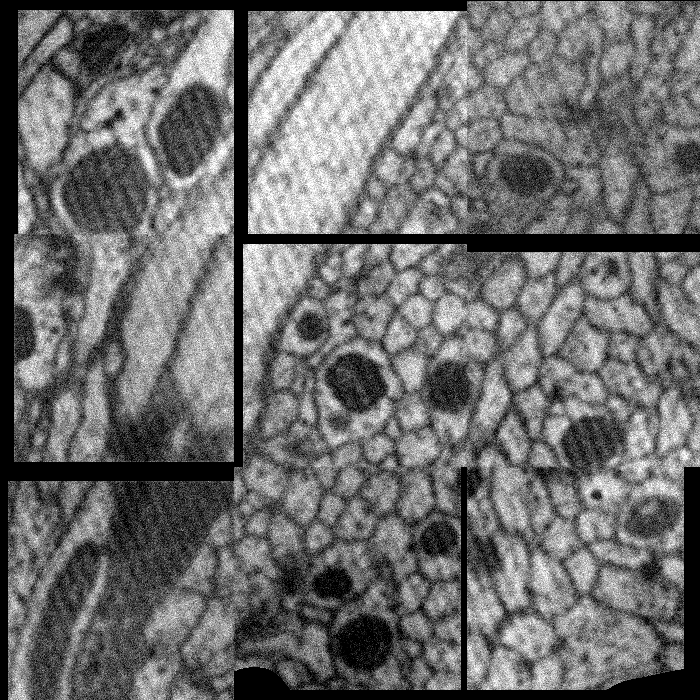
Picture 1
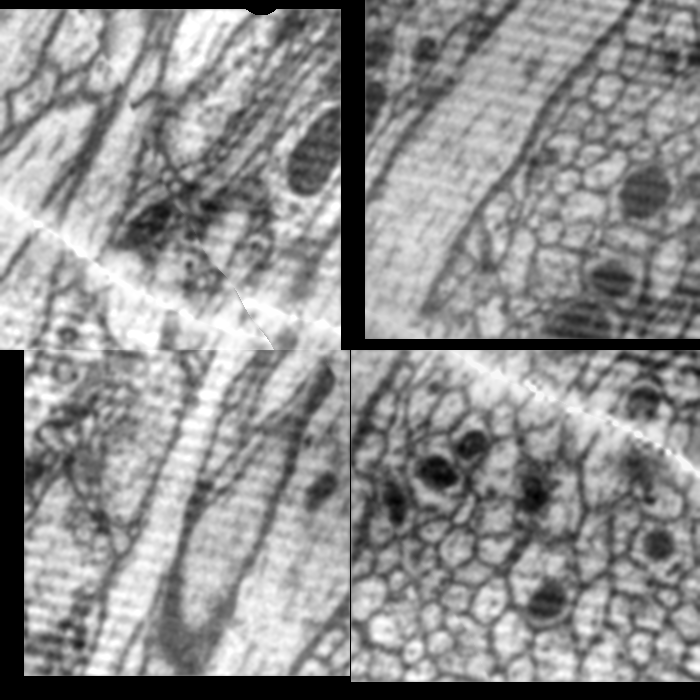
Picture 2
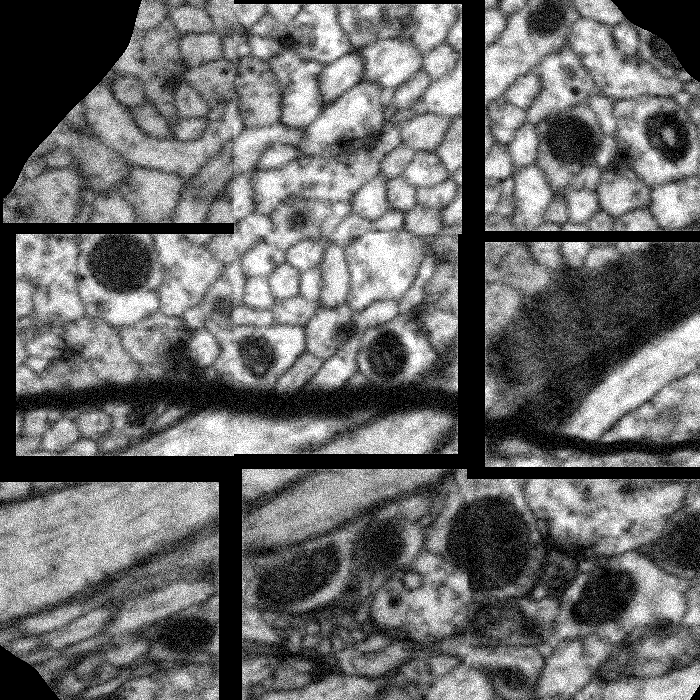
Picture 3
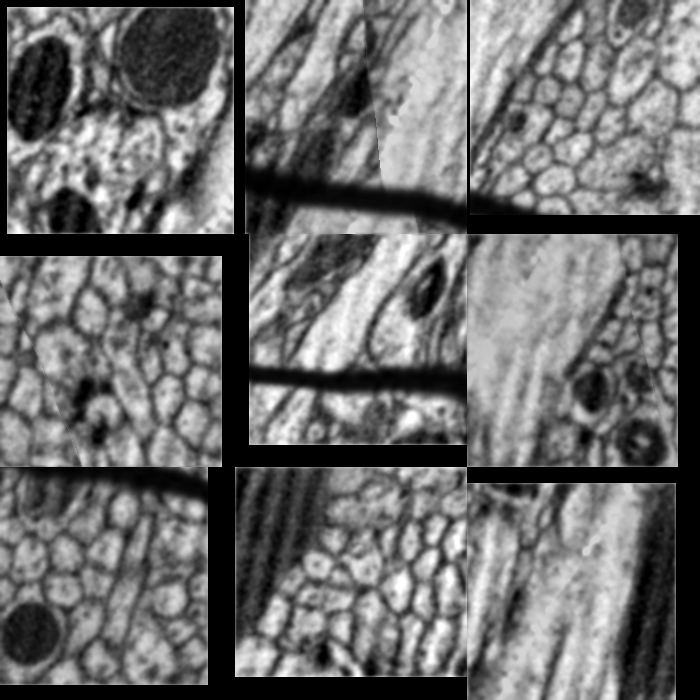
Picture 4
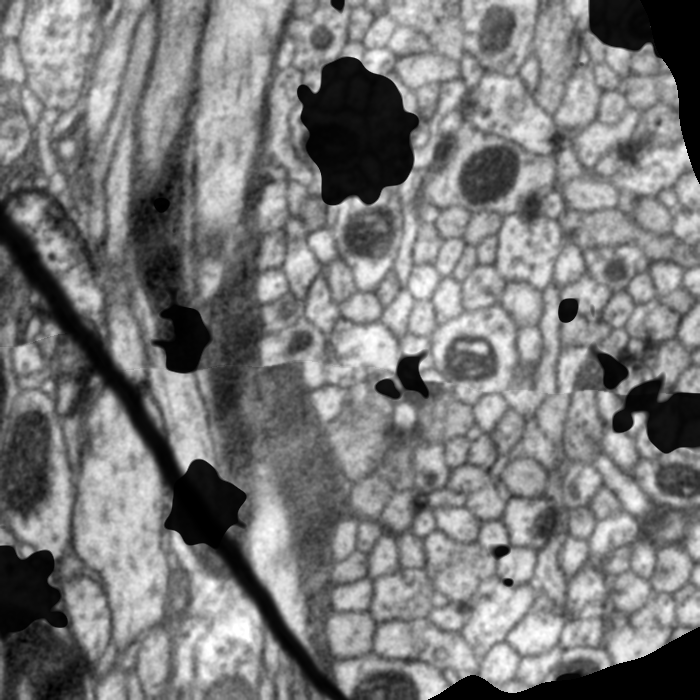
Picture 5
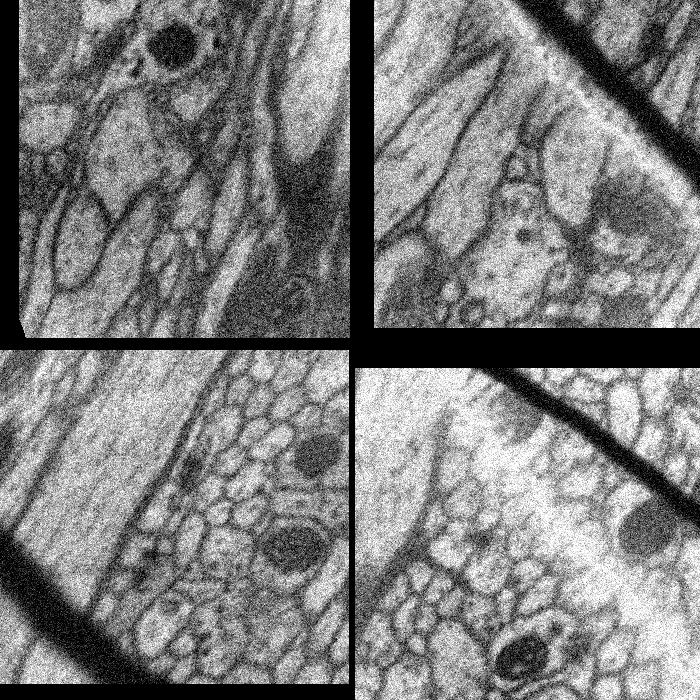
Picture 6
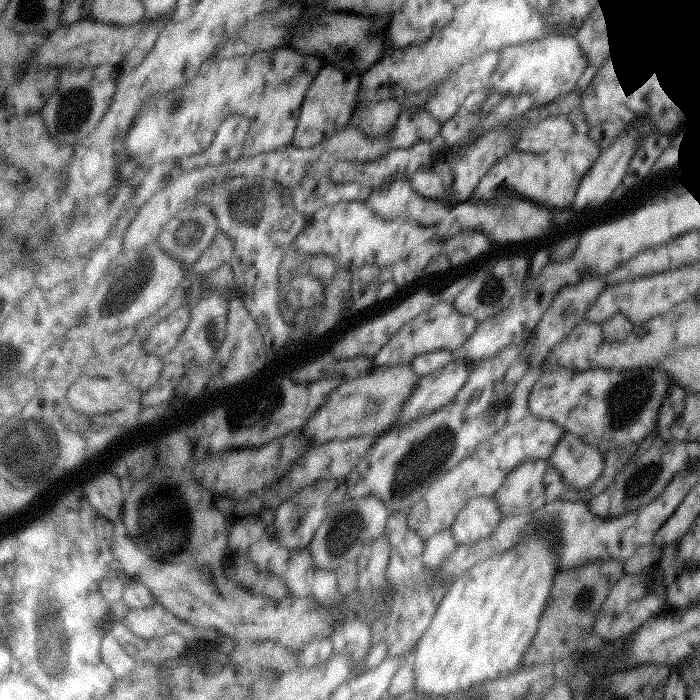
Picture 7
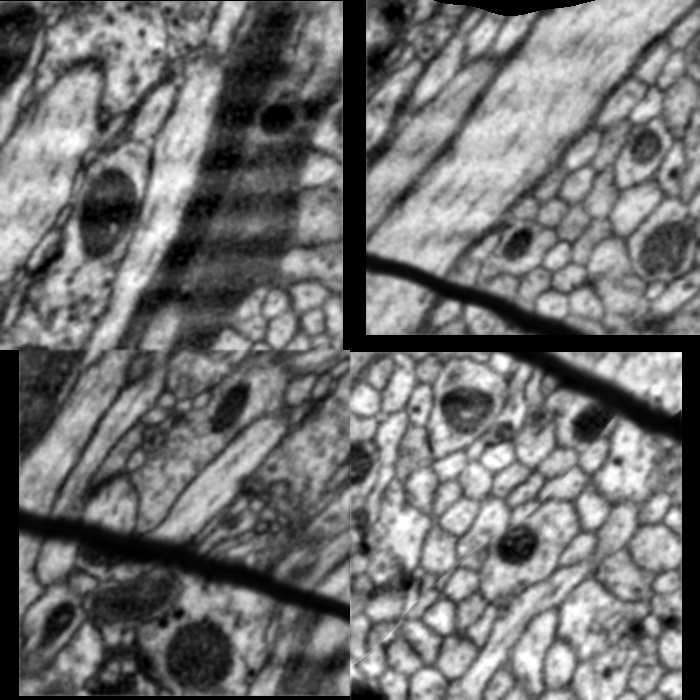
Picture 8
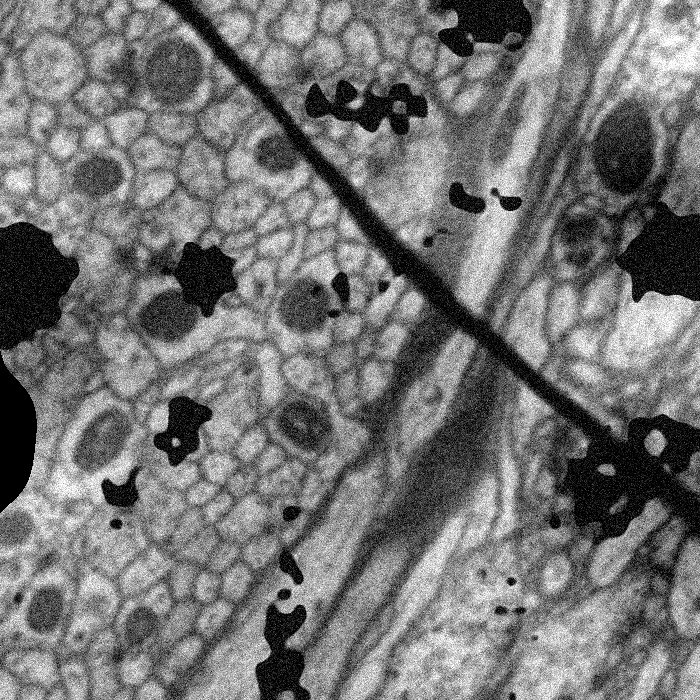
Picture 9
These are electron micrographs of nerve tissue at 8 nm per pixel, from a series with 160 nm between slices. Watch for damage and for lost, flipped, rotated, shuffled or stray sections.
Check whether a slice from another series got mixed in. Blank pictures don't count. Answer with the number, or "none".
7

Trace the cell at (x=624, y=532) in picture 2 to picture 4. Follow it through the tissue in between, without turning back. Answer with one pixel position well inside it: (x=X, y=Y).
(x=98, y=660)

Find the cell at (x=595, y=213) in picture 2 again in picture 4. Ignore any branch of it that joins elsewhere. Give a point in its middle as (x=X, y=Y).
(x=559, y=180)

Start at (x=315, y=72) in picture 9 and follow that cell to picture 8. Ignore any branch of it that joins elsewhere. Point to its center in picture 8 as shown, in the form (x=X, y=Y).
(x=401, y=656)

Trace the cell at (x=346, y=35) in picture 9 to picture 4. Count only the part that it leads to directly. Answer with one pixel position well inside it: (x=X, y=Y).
(x=362, y=558)

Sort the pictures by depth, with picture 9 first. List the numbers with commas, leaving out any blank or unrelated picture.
9, 5, 8, 3, 4, 1, 6, 2

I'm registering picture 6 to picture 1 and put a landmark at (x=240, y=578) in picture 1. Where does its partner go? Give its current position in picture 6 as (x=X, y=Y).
(x=427, y=665)

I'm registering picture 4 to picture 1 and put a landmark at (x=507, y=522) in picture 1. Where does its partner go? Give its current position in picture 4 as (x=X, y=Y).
(x=118, y=371)

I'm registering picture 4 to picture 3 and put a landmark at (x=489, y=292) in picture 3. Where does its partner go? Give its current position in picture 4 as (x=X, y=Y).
(x=359, y=480)

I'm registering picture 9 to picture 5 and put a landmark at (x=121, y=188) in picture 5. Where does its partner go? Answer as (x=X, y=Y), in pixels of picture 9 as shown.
(x=483, y=472)

